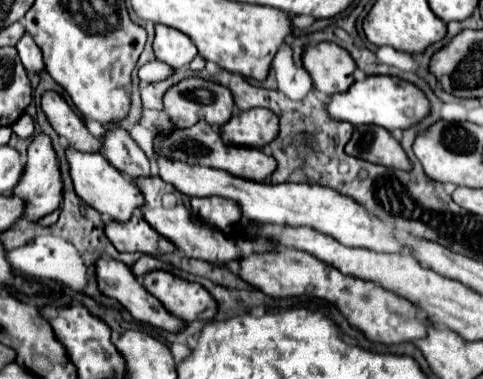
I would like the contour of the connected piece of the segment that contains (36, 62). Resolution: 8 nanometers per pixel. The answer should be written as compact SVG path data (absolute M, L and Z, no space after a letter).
M23 36L17 44L17 50L19 50L19 56L21 56L21 62L25 66L25 70L33 72L33 74L39 74L45 70L45 64L43 64L43 56L39 52L39 46L31 40L31 36Z

